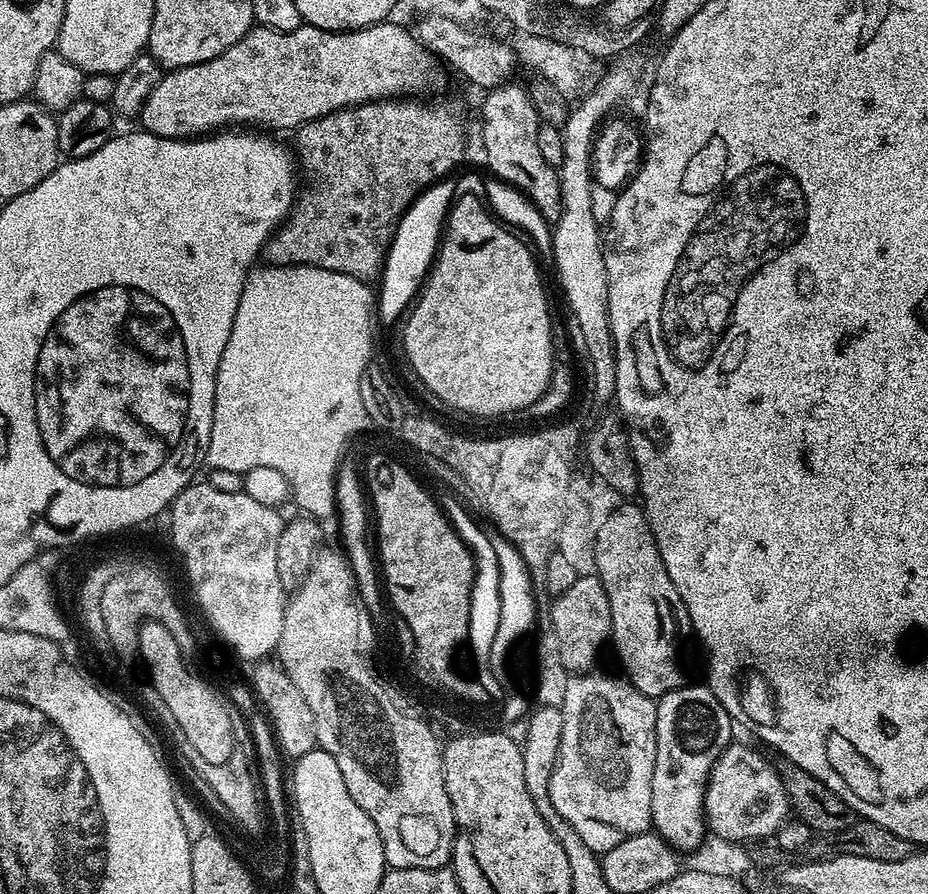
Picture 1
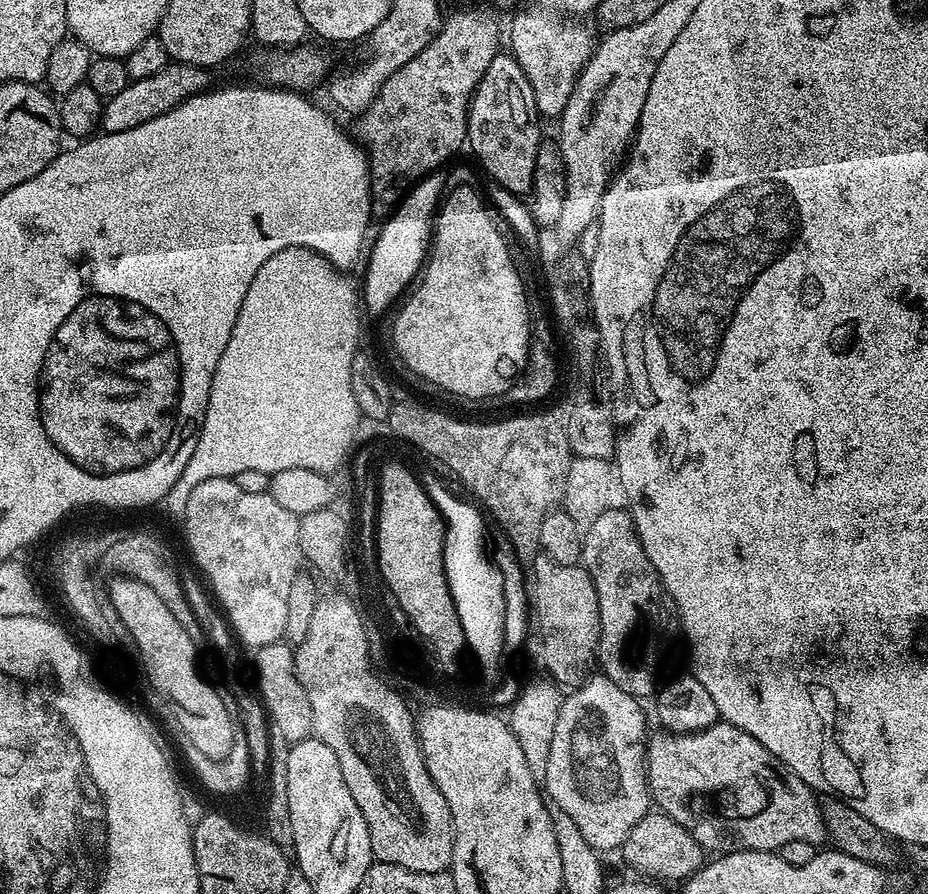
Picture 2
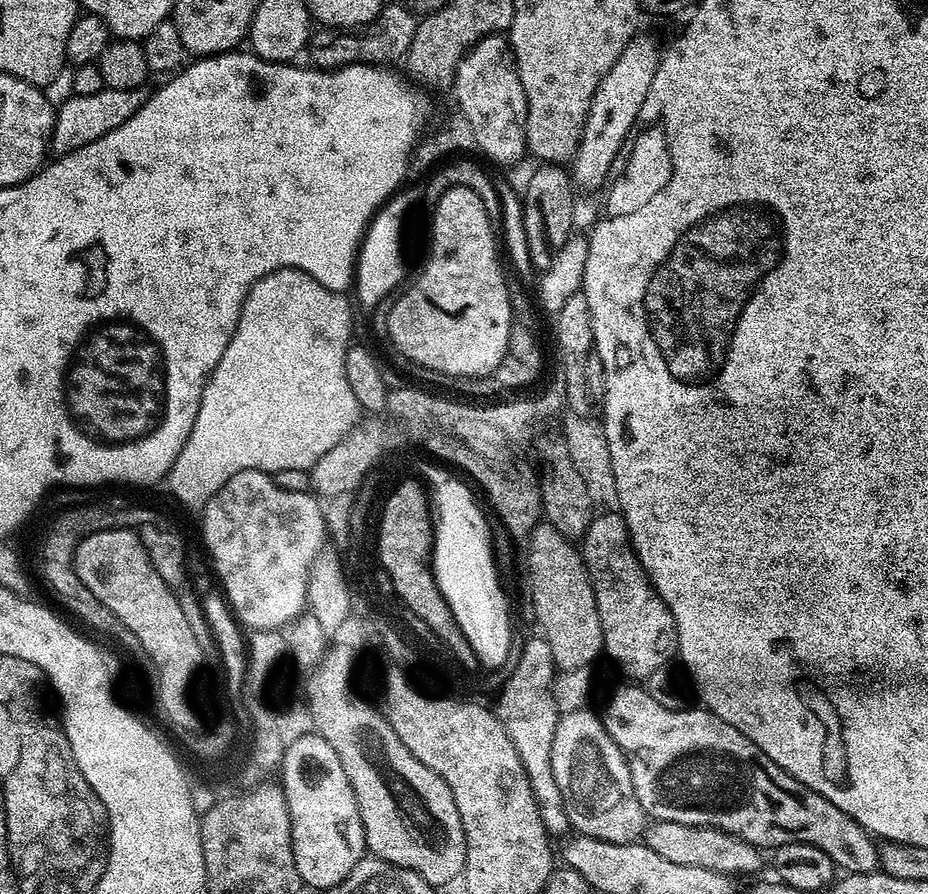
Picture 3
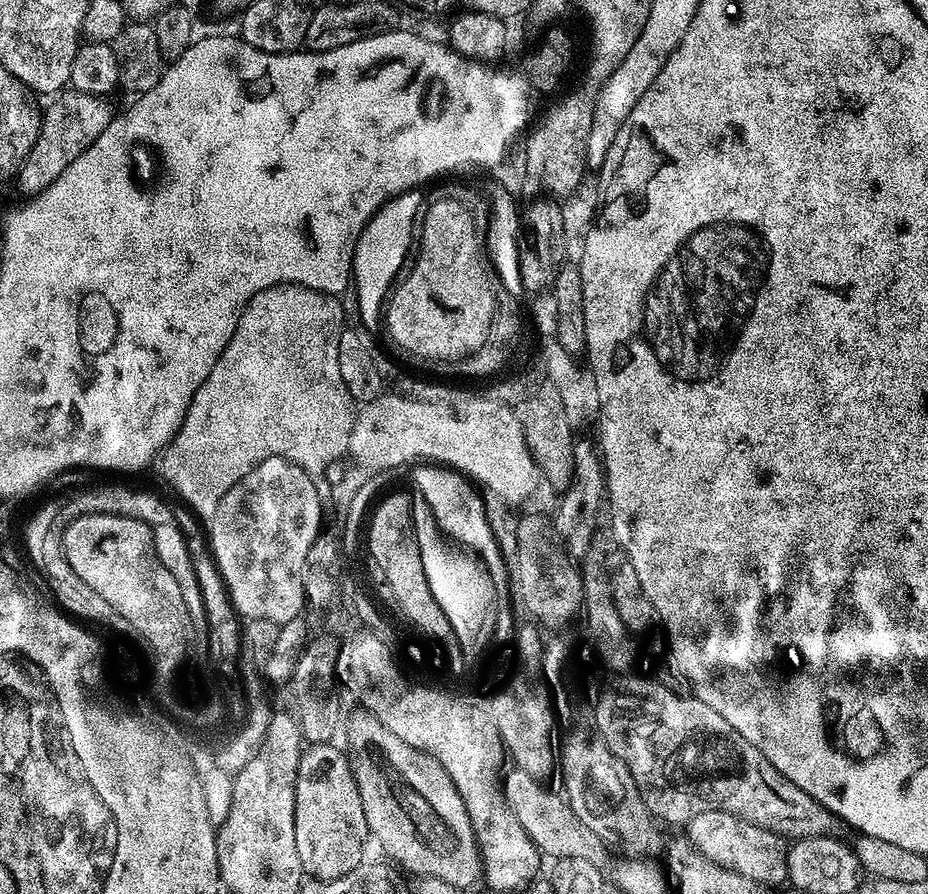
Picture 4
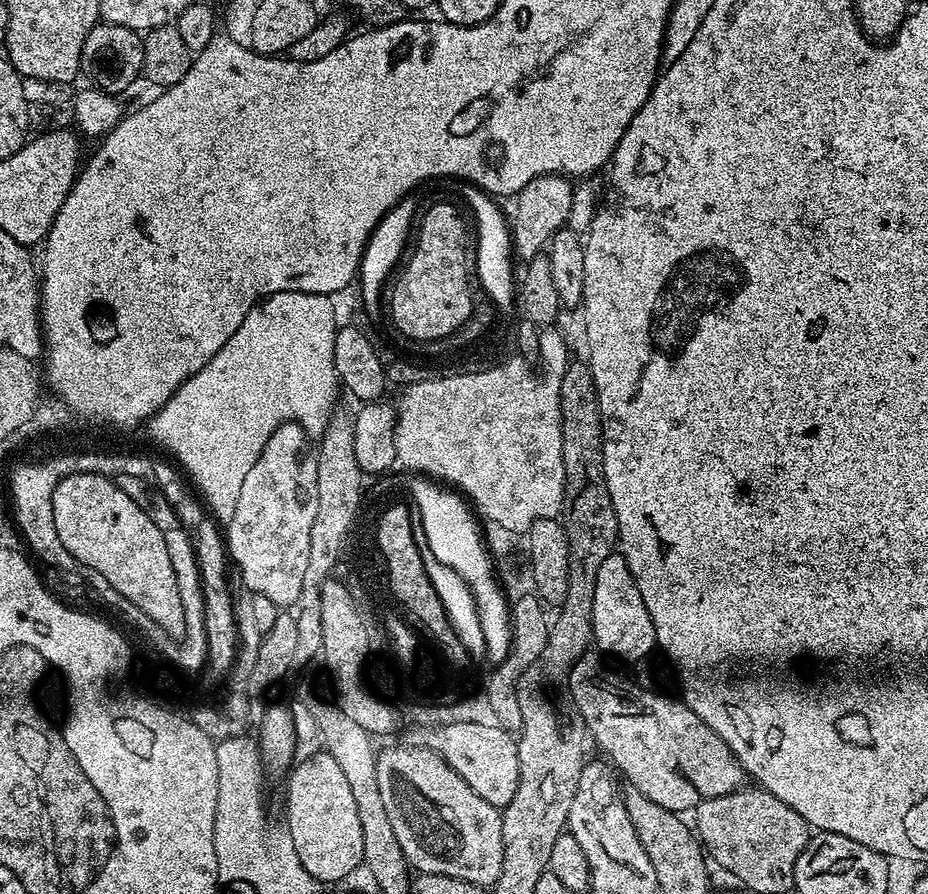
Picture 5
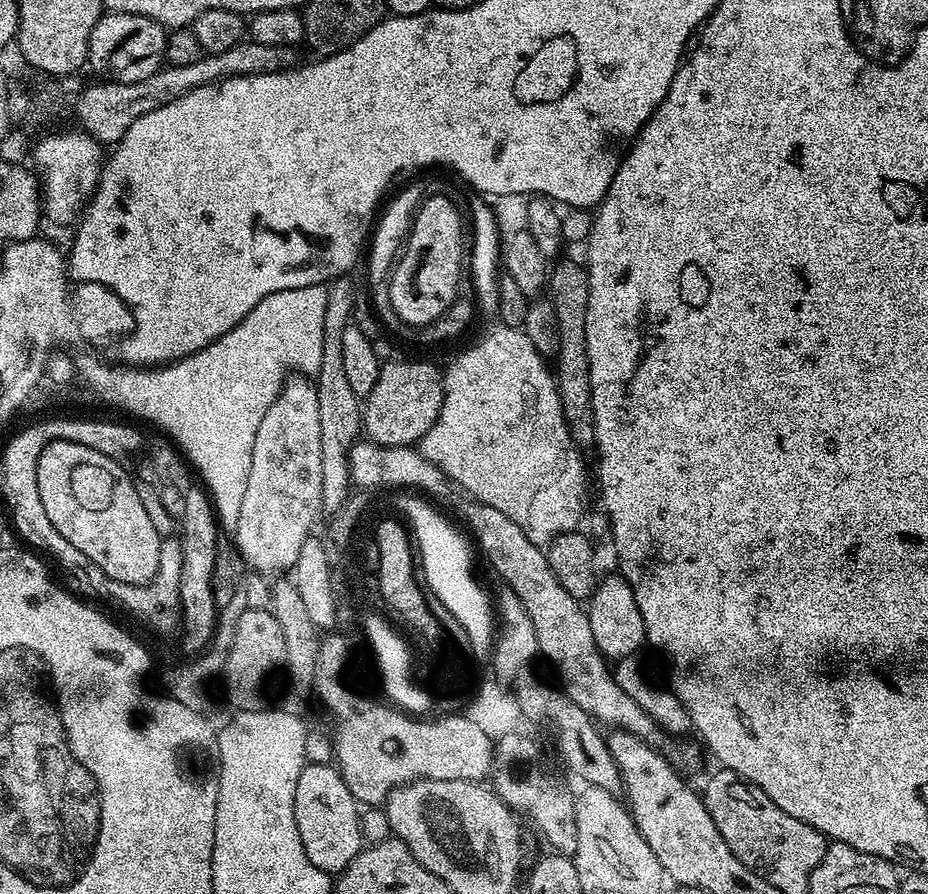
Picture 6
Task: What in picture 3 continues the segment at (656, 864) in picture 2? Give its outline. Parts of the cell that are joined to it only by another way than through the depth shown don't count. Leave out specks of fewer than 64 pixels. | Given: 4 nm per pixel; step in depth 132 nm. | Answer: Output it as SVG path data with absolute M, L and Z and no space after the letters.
M657 820L647 825L642 840L650 850L654 850L654 854L658 854L658 858L666 858L666 862L678 862L678 866L702 866L702 870L714 870L733 878L741 878L747 872L756 872L760 868L761 849L717 828Z

